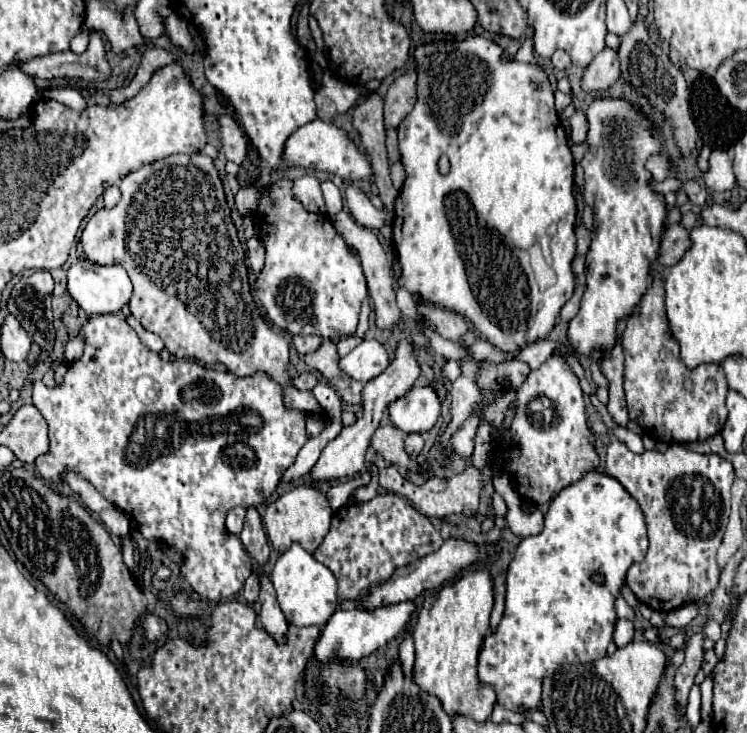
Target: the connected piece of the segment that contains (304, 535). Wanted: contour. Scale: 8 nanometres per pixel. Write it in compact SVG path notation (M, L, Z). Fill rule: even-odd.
M301 485L301 487L287 491L285 495L281 495L275 503L271 503L267 507L263 525L267 531L267 539L275 551L285 553L285 549L289 549L289 545L297 541L303 545L303 549L313 553L329 531L331 515L333 515L333 509L331 509L327 497L311 485Z

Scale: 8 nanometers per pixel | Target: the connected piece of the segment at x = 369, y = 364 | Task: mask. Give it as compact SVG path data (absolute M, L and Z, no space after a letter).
M361 341L349 355L339 361L343 373L351 379L367 383L373 377L379 377L389 365L389 355L379 341Z

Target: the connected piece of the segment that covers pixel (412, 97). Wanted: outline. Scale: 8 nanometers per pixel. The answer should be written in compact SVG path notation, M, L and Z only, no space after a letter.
M417 73L399 75L385 95L385 127L397 129L417 103Z

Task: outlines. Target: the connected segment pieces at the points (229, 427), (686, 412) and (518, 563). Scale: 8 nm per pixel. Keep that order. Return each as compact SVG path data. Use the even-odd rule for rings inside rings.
M99 315L99 317L91 317L83 325L81 335L85 337L83 357L79 361L73 361L69 365L69 371L65 375L63 385L59 385L55 389L47 389L41 383L33 385L33 405L45 417L45 421L49 425L49 441L51 441L51 453L45 455L45 457L37 457L37 461L35 461L39 473L47 481L59 481L59 475L61 475L63 467L75 469L81 477L85 477L87 481L91 481L93 487L109 503L113 503L115 507L119 507L121 511L125 511L125 515L131 517L137 523L137 527L139 527L139 531L141 531L141 535L145 539L149 539L149 541L163 541L169 547L173 547L177 553L183 555L183 565L179 567L179 575L181 575L181 579L193 591L197 591L201 595L201 599L227 599L227 597L235 595L237 591L243 589L245 579L251 575L251 559L245 553L245 547L241 545L241 539L237 535L233 535L233 533L227 531L225 517L227 517L229 509L233 509L237 505L253 507L257 503L263 503L267 497L271 497L271 493L279 485L283 473L295 463L299 449L307 441L305 413L283 407L283 397L281 397L279 385L273 379L265 377L263 373L255 373L253 377L235 377L229 371L207 369L207 367L203 367L203 365L199 365L199 363L195 363L191 359L163 361L159 357L159 353L153 353L153 351L149 351L143 345L143 341L139 339L139 335L125 323L125 317L121 317L121 315Z
M677 223L671 225L659 247L659 255L651 261L651 285L647 287L633 313L625 319L621 345L625 351L625 401L629 419L635 421L655 443L693 443L717 435L727 421L727 379L721 365L701 363L689 369L679 357L679 343L671 335L665 315L663 271L673 267L689 247L689 233Z
M601 471L587 473L579 483L569 485L569 489L553 497L545 515L545 529L535 537L525 537L515 551L507 569L505 615L497 631L485 637L479 655L479 679L495 687L501 705L513 711L517 711L519 705L537 709L543 677L555 673L561 663L585 663L605 657L617 621L613 601L623 587L627 569L645 557L645 549L645 521L637 501L633 501L615 479L605 477ZM595 571L605 577L607 583L603 587L591 581Z

